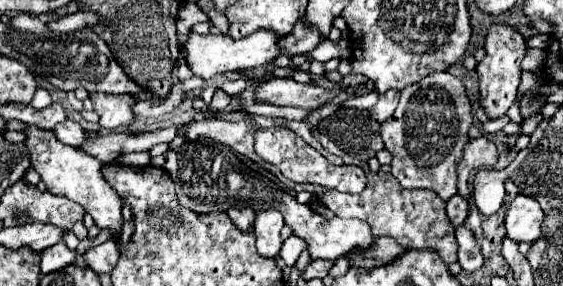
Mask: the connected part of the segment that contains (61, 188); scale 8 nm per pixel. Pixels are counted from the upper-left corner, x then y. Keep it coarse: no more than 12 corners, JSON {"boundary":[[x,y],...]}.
{"boundary":[[28,126],[30,164],[48,192],[78,202],[100,230],[122,228],[102,162]]}

